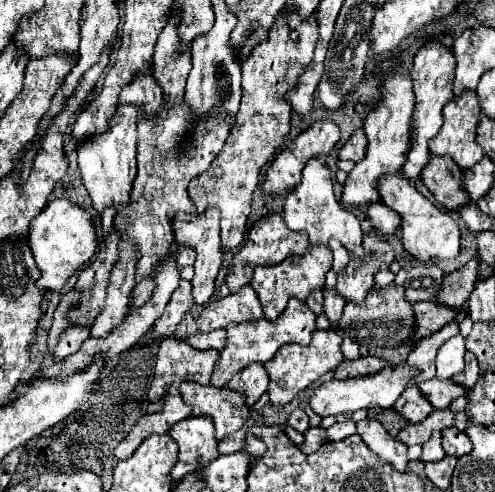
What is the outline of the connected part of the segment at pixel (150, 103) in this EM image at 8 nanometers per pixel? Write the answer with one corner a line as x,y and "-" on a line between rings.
153,69
139,71
135,79
121,89
119,105
131,105
143,107
147,115
153,115
159,109
159,103
163,103
163,89
159,89
159,83
153,77

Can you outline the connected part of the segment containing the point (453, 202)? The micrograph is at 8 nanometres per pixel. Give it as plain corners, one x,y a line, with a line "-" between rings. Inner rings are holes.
433,155
425,171
421,173
421,181
435,195
435,199
451,211
469,203
469,195
463,189
463,171
447,155
443,157

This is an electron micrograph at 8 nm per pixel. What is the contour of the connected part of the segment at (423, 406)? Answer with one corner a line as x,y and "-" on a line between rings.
411,385
411,387
407,387
403,393
401,393
401,397
395,401
395,405
393,405
393,409
399,413
399,415
403,415
409,423
419,423
419,421
423,421
429,413
431,413
431,403
421,395
421,391
415,387
415,385

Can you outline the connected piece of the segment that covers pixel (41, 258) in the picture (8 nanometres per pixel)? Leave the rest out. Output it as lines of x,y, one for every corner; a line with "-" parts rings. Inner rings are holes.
53,199
31,221
29,247
33,251
37,267
41,269
37,287
59,291
67,283
67,279
93,257
97,249
97,233
93,227
93,217
85,209
77,207
67,199

